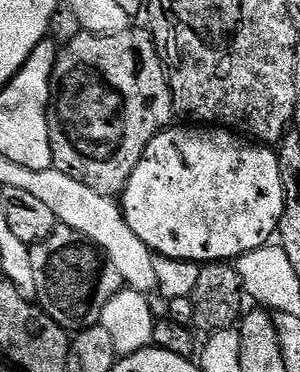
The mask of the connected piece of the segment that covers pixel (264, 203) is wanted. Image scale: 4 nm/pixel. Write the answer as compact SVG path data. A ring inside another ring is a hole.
M169 128L163 130L156 139L149 144L144 153L144 159L134 168L130 180L126 184L122 195L122 209L126 224L134 231L134 236L142 240L152 249L153 255L160 258L173 258L176 261L190 261L199 264L210 262L228 262L239 260L244 254L254 252L258 248L269 245L277 237L284 197L282 196L282 172L278 172L277 151L264 144L257 144L247 137L241 136L227 128L192 128L196 130L176 130Z

